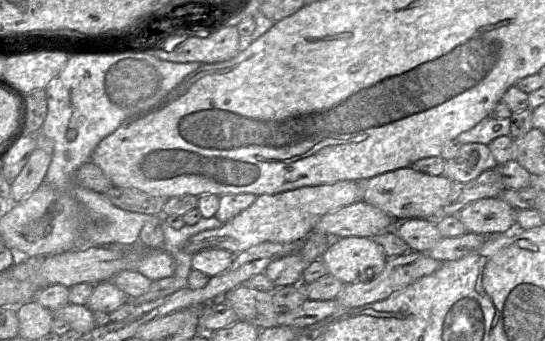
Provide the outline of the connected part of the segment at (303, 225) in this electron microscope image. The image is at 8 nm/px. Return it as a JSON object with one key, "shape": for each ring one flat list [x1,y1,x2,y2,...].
{"shape":[[342,180,278,194,259,195,248,208,220,227,191,236,184,245,184,252,194,255,206,249,219,249,235,255,264,242,288,243,305,239,321,217,344,206,363,201,364,192,363,182]]}

